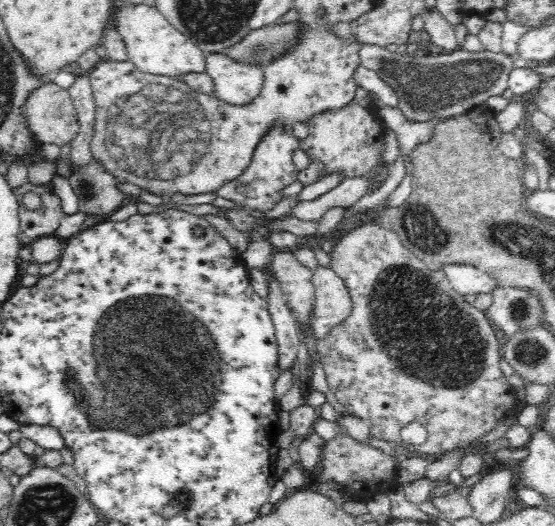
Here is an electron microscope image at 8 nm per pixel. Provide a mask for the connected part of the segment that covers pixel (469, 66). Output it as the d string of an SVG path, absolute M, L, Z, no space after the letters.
M360 43L358 55L364 67L376 72L396 91L404 117L418 122L466 113L470 108L454 108L454 103L464 98L474 96L474 104L483 104L489 96L501 95L508 88L507 80L515 67L510 56L490 50L470 52L461 49L433 57L428 53L402 55L388 51L384 46Z

